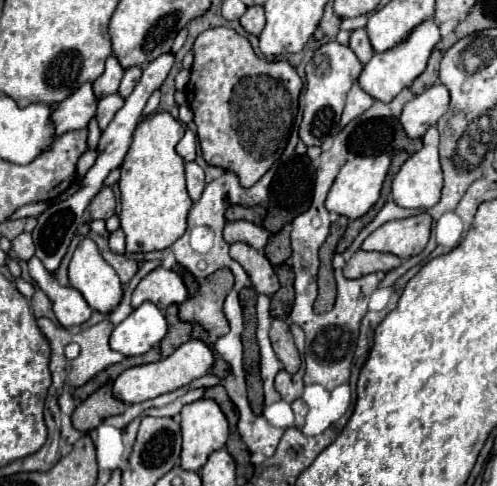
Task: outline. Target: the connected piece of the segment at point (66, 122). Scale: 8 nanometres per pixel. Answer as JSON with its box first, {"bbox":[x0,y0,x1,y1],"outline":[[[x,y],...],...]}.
{"bbox":[52,82,98,136],"outline":[[[90,82],[80,86],[64,102],[56,104],[52,120],[54,120],[58,136],[62,136],[64,132],[70,132],[70,130],[86,128],[90,124],[90,120],[96,116],[96,106],[98,106],[98,98],[96,98]]]}

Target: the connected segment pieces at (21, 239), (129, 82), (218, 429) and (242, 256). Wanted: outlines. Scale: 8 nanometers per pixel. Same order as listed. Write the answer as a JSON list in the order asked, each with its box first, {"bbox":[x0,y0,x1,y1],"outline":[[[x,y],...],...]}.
[{"bbox":[12,232,34,260],"outline":[[[22,232],[20,236],[16,236],[12,240],[12,250],[16,252],[18,258],[22,260],[30,260],[34,256],[34,242],[32,242],[32,234],[30,232]]]},{"bbox":[118,66,142,98],"outline":[[[130,66],[130,68],[126,70],[122,82],[120,82],[120,90],[118,90],[118,94],[120,94],[122,98],[130,96],[130,92],[132,92],[134,86],[138,84],[140,76],[142,76],[142,66]]]},{"bbox":[182,398,228,470],"outline":[[[202,398],[182,408],[182,468],[200,470],[214,450],[224,448],[228,422],[214,400]]]},{"bbox":[230,242,280,296],"outline":[[[234,242],[230,246],[230,256],[248,272],[258,294],[272,296],[280,288],[274,268],[262,252],[254,250],[252,246],[248,246],[244,242]]]}]

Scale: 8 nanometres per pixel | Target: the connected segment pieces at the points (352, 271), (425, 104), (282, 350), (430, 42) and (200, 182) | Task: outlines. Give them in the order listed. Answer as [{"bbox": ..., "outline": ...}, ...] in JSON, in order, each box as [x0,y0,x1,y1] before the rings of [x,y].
[{"bbox":[344,250,402,278],"outline":[[[358,250],[352,254],[352,258],[344,266],[346,278],[360,278],[372,272],[390,272],[392,268],[398,268],[402,260],[394,254],[382,254],[382,252],[366,252]]]},{"bbox":[400,84,448,138],"outline":[[[436,84],[424,94],[414,96],[400,114],[400,122],[410,138],[422,138],[430,126],[434,126],[448,110],[448,88]]]},{"bbox":[270,318,300,374],"outline":[[[276,318],[270,326],[270,340],[272,340],[272,346],[274,346],[278,360],[284,364],[284,370],[290,374],[296,374],[300,368],[300,354],[294,346],[288,322]]]},{"bbox":[358,18,440,102],"outline":[[[434,18],[420,22],[400,44],[396,44],[394,48],[374,54],[374,58],[364,66],[358,82],[362,86],[364,92],[368,92],[372,98],[382,100],[382,102],[390,102],[402,88],[410,86],[426,68],[426,62],[430,58],[430,52],[434,50],[434,46],[440,40],[440,30]]]},{"bbox":[186,162,206,202],"outline":[[[186,162],[186,186],[188,186],[188,194],[194,202],[202,196],[204,188],[206,188],[204,170],[196,162]]]}]

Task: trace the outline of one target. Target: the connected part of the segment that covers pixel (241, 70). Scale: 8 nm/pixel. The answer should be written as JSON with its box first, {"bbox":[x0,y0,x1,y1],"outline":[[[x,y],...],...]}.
{"bbox":[186,28,302,186],"outline":[[[210,28],[194,42],[192,78],[186,98],[198,126],[202,156],[208,164],[232,170],[242,186],[256,184],[286,148],[302,80],[288,60],[268,62],[254,54],[250,42],[232,28]]]}

